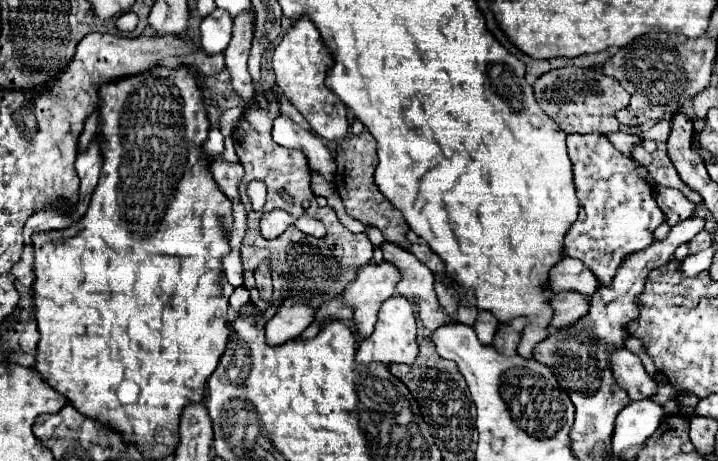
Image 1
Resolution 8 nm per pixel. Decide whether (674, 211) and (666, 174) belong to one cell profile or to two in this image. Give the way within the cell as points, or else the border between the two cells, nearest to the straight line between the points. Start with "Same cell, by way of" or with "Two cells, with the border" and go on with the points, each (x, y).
Two cells, with the border (656, 185), (675, 188), (677, 191), (682, 192), (690, 202), (697, 205)

